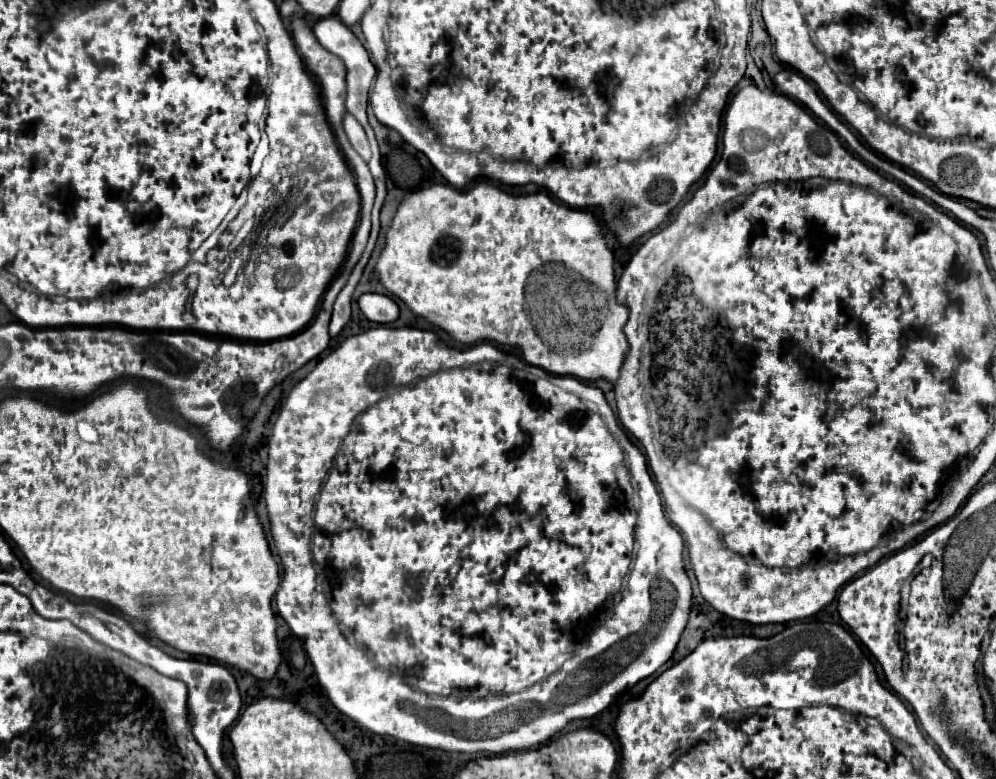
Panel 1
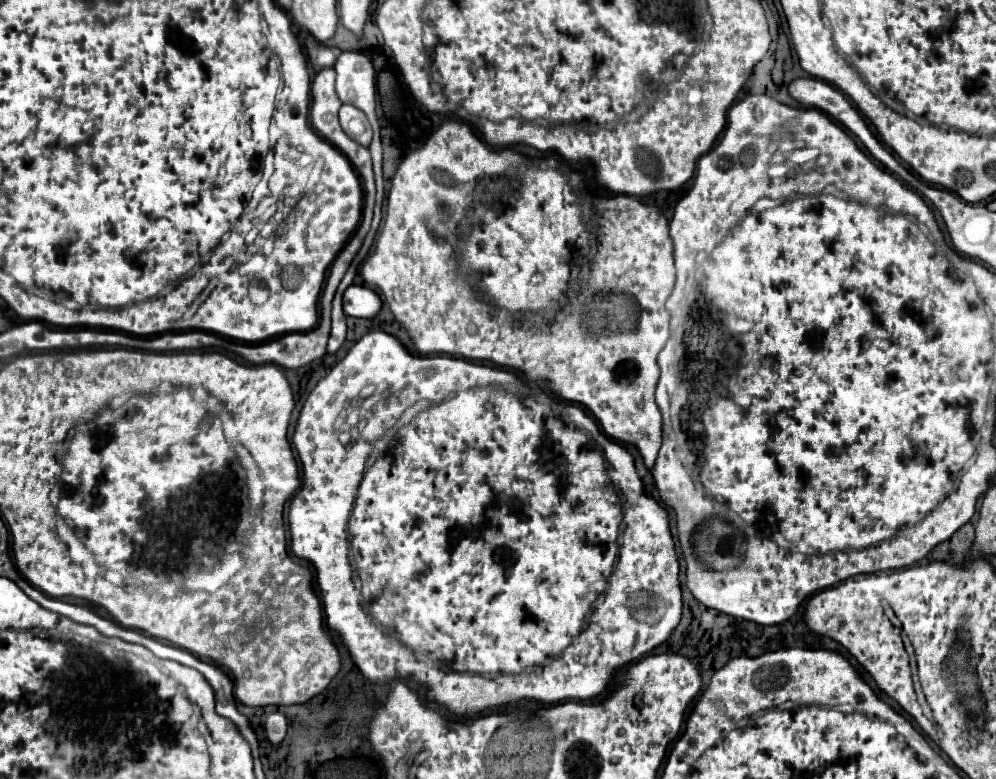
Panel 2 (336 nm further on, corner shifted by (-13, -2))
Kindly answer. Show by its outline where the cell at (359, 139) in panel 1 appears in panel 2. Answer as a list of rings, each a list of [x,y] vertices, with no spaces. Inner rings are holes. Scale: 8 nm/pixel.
[[[347,104],[341,106],[341,110],[339,110],[339,122],[341,122],[343,132],[351,140],[359,142],[361,146],[369,146],[371,144],[371,136],[373,136],[371,124],[369,124],[367,116],[359,108],[353,108],[353,106],[347,106]]]

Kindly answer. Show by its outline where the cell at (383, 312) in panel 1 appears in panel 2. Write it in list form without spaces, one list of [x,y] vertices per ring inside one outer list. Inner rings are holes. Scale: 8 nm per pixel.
[[[349,286],[343,296],[343,310],[347,316],[373,318],[381,310],[381,298],[367,286]]]

